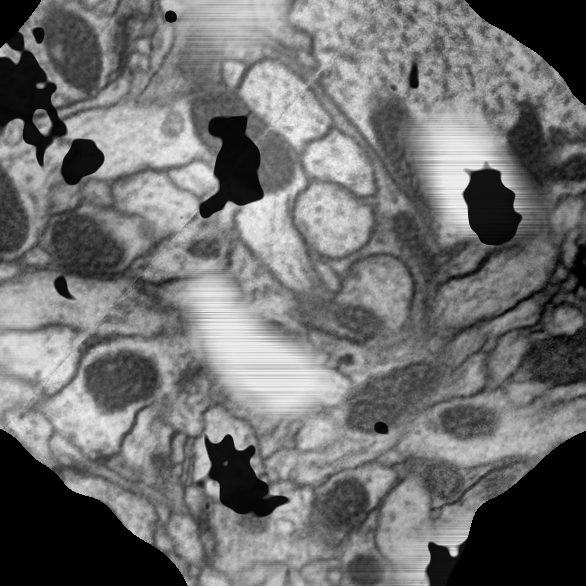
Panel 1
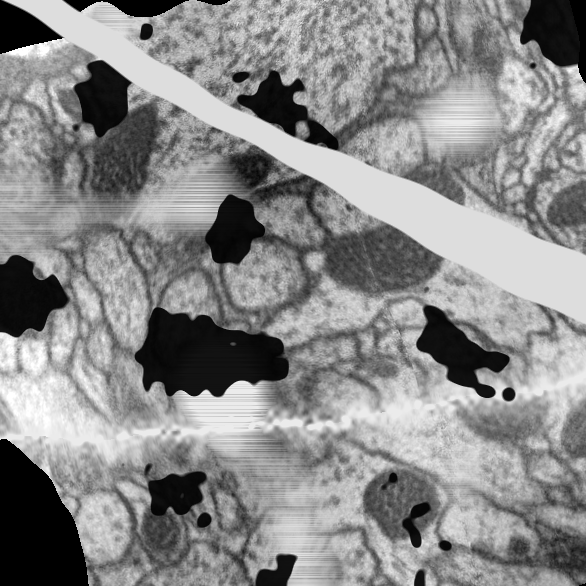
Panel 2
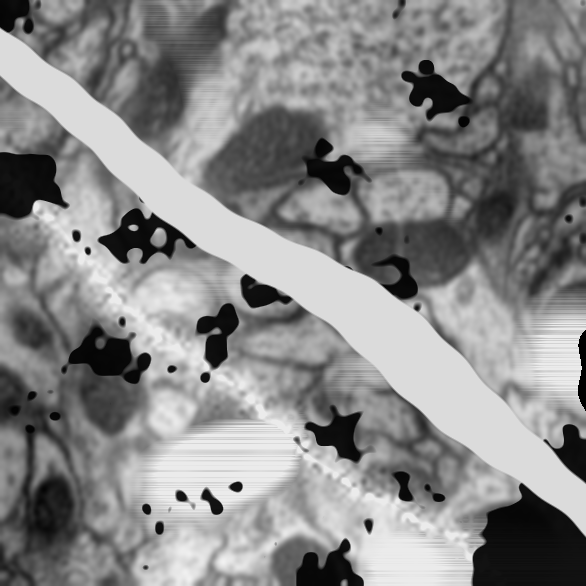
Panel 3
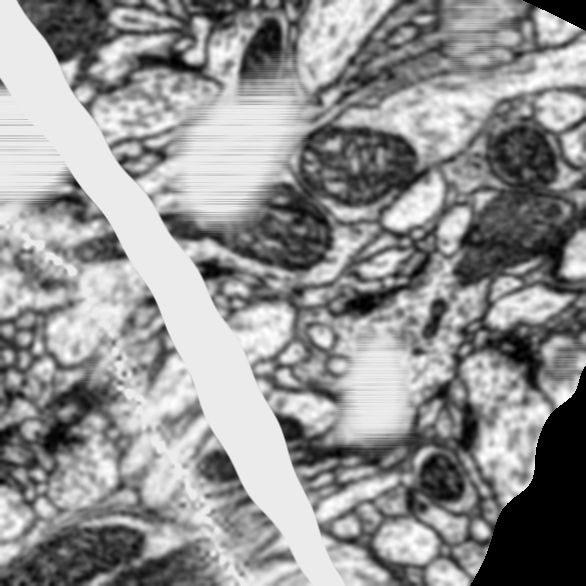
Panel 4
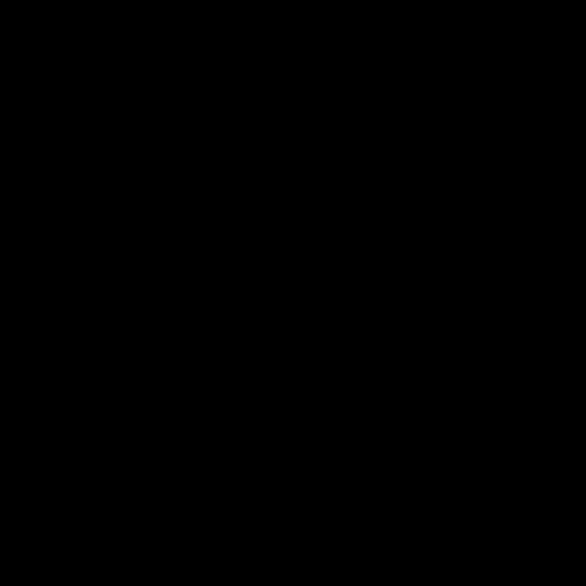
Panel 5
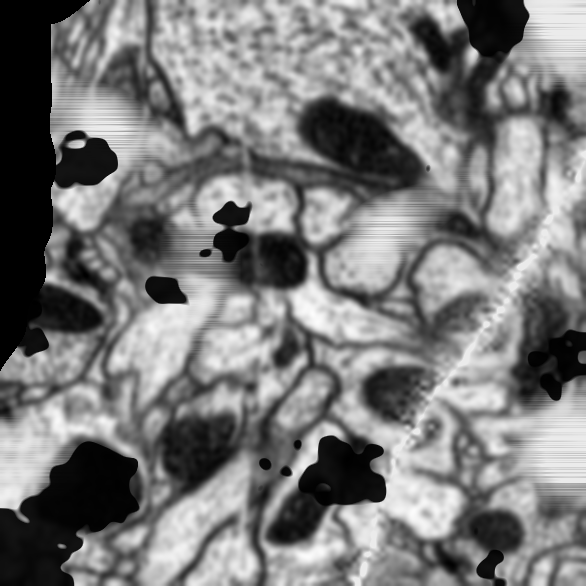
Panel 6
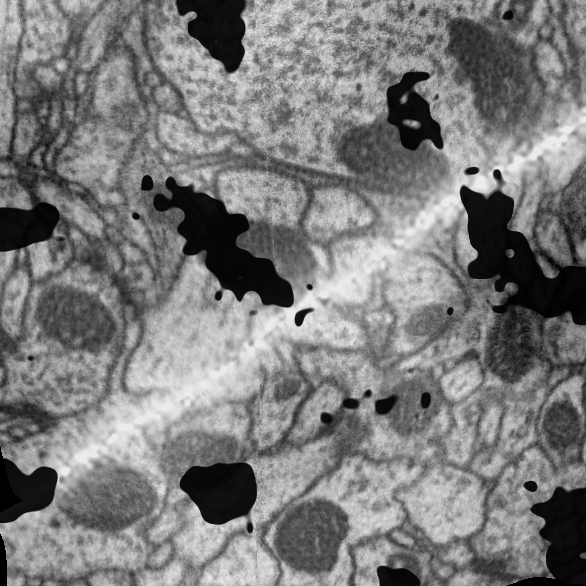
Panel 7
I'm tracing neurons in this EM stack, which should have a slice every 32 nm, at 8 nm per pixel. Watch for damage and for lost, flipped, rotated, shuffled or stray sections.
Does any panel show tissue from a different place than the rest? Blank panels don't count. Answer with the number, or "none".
4

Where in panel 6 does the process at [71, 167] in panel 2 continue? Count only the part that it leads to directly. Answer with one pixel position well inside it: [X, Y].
[512, 90]

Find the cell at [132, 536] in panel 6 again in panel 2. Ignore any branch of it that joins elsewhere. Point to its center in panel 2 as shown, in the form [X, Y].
[544, 469]

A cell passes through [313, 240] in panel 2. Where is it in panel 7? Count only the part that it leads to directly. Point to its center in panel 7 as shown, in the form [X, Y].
[329, 212]

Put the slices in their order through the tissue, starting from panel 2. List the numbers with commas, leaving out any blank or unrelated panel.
2, 7, 3, 1, 6

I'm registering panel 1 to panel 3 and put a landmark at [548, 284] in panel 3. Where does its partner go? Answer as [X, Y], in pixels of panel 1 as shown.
[112, 58]

